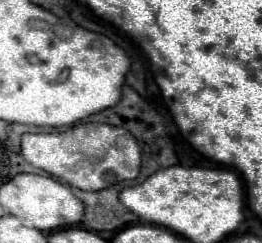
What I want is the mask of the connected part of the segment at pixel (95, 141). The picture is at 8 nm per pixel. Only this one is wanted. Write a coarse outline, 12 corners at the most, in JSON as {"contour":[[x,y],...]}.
{"contour":[[79,124],[23,134],[35,168],[79,190],[133,180],[129,130]]}

